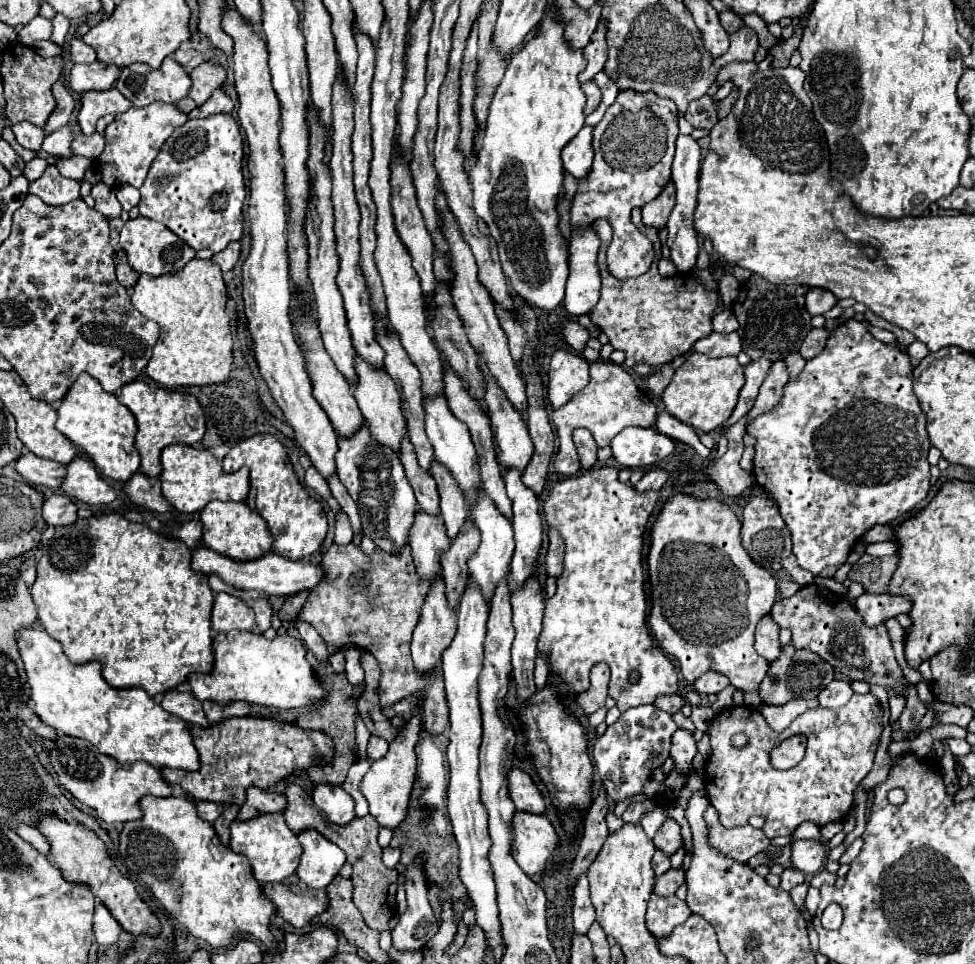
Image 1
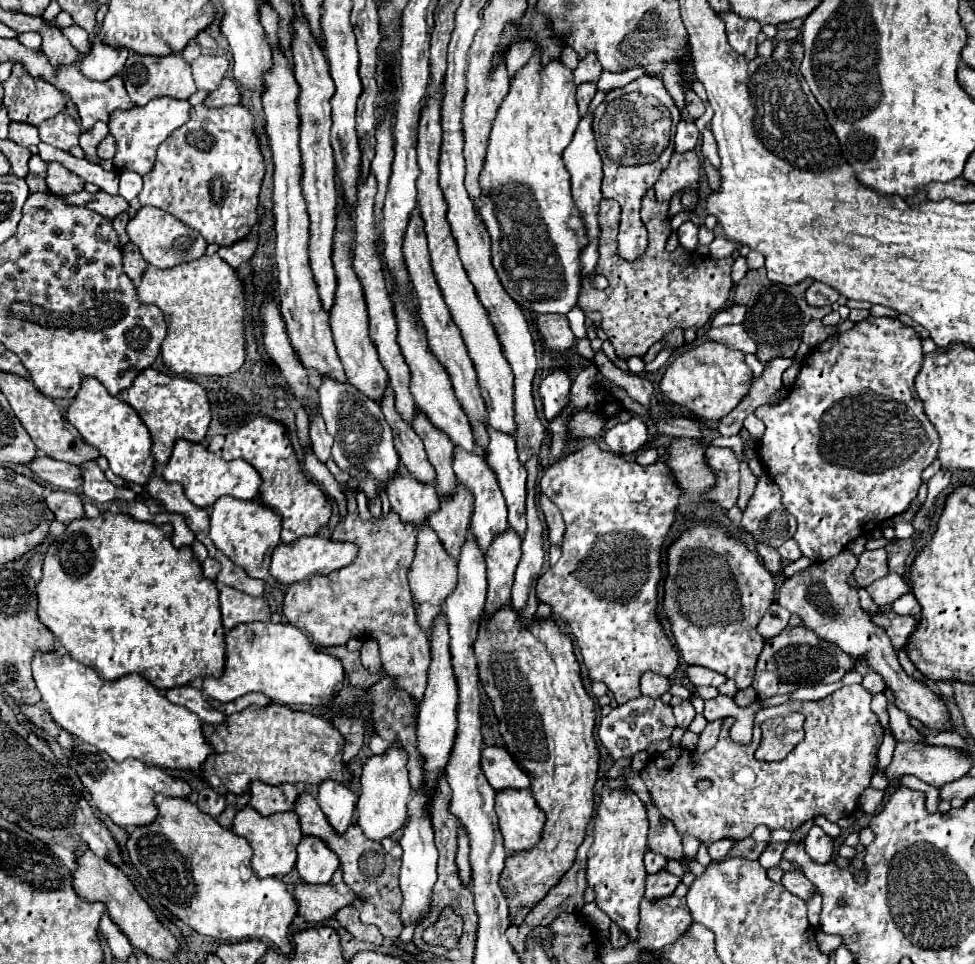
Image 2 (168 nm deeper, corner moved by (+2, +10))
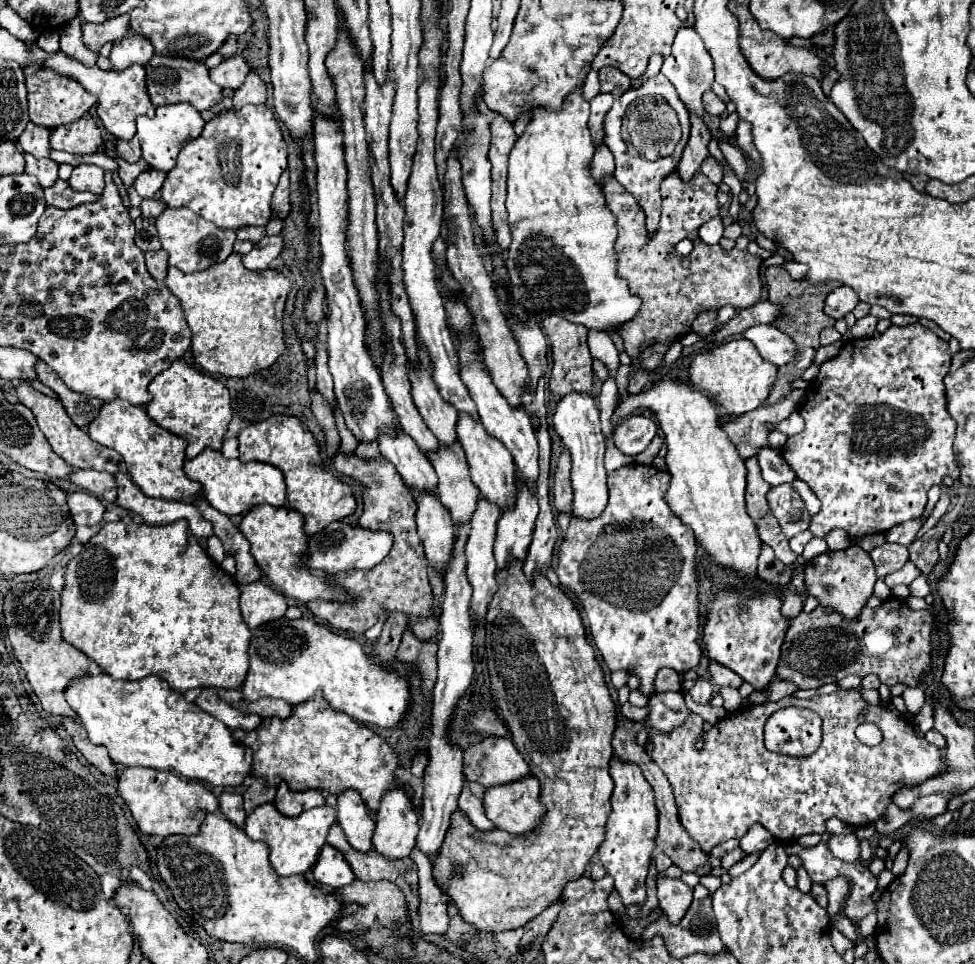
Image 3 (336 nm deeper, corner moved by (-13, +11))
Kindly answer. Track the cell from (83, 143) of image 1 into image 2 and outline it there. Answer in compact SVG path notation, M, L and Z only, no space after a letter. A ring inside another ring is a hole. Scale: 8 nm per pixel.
M108 134L100 144L98 144L98 148L96 148L96 152L98 152L98 156L100 158L112 158L114 156L114 152L116 152L116 146L114 146L114 138Z

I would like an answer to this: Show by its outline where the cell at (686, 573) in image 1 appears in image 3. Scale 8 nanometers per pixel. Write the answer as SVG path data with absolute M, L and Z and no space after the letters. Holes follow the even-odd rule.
M729 591L717 593L709 605L709 617L705 625L703 643L707 647L709 659L729 667L755 689L765 689L775 677L775 667L779 663L783 635L787 633L789 619L781 615L781 599L775 595L765 597L741 597Z

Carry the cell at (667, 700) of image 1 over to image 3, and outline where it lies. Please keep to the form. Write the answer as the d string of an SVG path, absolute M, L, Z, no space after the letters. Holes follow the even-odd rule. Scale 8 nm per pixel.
M659 669L655 677L655 693L665 693L665 691L681 691L681 677L673 669Z

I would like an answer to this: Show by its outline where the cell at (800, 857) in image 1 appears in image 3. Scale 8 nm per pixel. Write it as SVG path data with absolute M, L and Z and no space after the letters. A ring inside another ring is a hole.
M851 833L851 835L831 835L829 839L829 849L831 853L841 859L841 861L849 861L849 863L855 863L859 861L859 855L861 855L861 849L859 849L859 839Z

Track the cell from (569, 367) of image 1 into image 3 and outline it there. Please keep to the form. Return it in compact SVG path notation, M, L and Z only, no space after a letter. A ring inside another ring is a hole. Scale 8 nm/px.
M569 393L557 403L557 411L553 415L553 429L565 443L565 447L571 453L571 485L573 485L573 517L579 519L593 519L607 507L607 483L605 483L605 467L603 467L603 455L605 455L605 439L601 433L599 423L599 409L595 407L593 399L585 393Z

